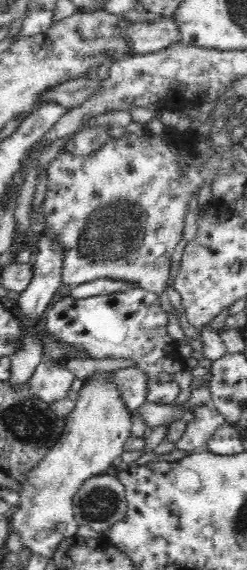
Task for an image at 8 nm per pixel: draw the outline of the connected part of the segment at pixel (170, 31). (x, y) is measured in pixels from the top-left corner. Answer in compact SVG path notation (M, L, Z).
M166 18L157 22L140 21L130 24L130 30L124 37L132 41L135 55L161 51L174 42L181 41L181 32L176 19Z

